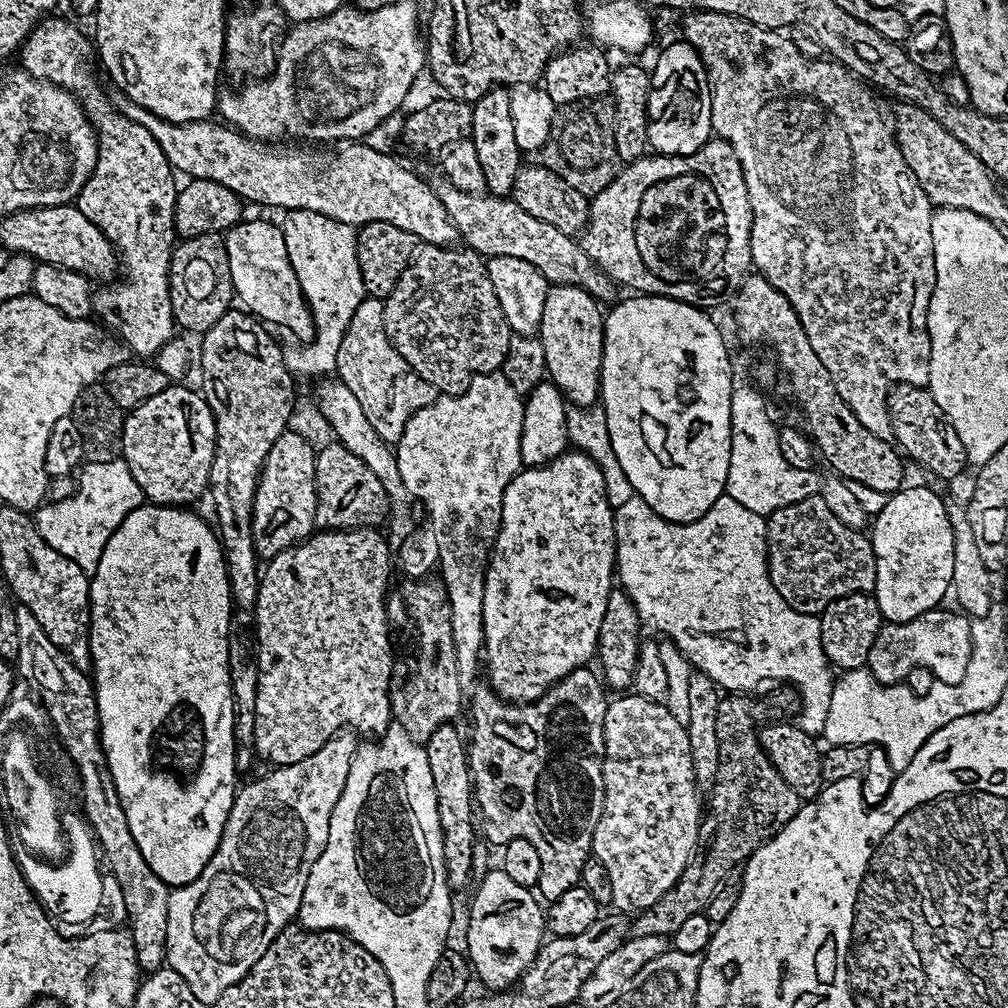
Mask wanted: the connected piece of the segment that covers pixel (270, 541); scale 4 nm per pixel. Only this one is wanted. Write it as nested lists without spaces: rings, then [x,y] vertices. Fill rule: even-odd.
[[[284,432],[270,446],[256,497],[252,503],[252,537],[254,550],[261,561],[273,560],[288,548],[294,548],[313,535],[316,522],[316,454],[317,449],[300,432]]]

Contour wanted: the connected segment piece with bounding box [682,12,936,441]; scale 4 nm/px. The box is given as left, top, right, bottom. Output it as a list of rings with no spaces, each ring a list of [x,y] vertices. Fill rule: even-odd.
[[[709,12],[709,15],[711,17],[710,20],[702,20],[698,14],[689,15],[688,18],[692,21],[692,32],[682,32],[682,36],[687,43],[696,49],[708,73],[708,83],[712,93],[712,131],[719,139],[725,140],[732,147],[734,154],[738,154],[738,162],[742,166],[742,174],[746,178],[746,190],[748,191],[750,206],[752,207],[752,237],[750,238],[750,246],[752,247],[752,262],[755,271],[759,275],[765,276],[790,302],[790,306],[798,314],[798,318],[802,322],[802,330],[806,330],[806,338],[810,338],[810,346],[814,346],[814,354],[818,354],[822,366],[826,366],[828,376],[834,382],[834,390],[838,390],[838,394],[842,394],[842,402],[846,402],[846,406],[850,406],[850,410],[856,415],[858,422],[862,422],[862,426],[866,426],[866,430],[870,430],[870,434],[874,434],[883,440],[891,441],[892,419],[888,413],[890,393],[897,386],[924,388],[930,378],[930,354],[932,353],[932,347],[930,346],[930,334],[928,333],[928,307],[930,306],[930,298],[934,294],[934,286],[936,285],[934,238],[932,237],[932,213],[934,206],[928,201],[928,196],[922,190],[922,186],[916,181],[914,174],[906,166],[906,162],[902,158],[902,150],[896,144],[896,134],[893,125],[889,121],[888,124],[884,121],[884,116],[880,113],[880,108],[876,105],[875,98],[871,96],[873,93],[857,77],[853,76],[847,68],[837,64],[831,58],[808,59],[799,52],[798,46],[792,38],[781,34],[779,31],[763,28],[762,26],[754,26],[750,22],[740,20],[737,16],[714,14],[713,12]],[[708,28],[712,28],[712,32],[716,32],[716,28],[720,28],[720,36],[704,36],[704,32],[708,32]]]

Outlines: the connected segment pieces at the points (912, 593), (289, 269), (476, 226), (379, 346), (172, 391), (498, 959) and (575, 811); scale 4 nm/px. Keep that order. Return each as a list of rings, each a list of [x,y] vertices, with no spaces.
[[[908,488],[887,497],[885,509],[871,521],[870,539],[876,555],[875,598],[885,621],[901,624],[933,611],[944,595],[949,595],[954,574],[954,534],[948,517],[949,505],[928,488]]]
[[[248,219],[229,228],[224,236],[231,284],[237,301],[242,302],[241,307],[249,315],[263,323],[292,332],[297,343],[311,343],[316,338],[316,324],[294,268],[290,265],[283,227],[268,220]]]
[[[444,182],[438,188],[442,206],[448,211],[459,237],[465,240],[471,251],[484,258],[505,256],[506,258],[522,258],[522,262],[530,262],[548,279],[549,285],[569,284],[575,288],[586,290],[598,302],[617,299],[617,285],[609,278],[601,265],[584,251],[573,237],[562,230],[542,222],[526,214],[516,207],[511,199],[491,194],[469,194],[455,188],[453,184]]]
[[[366,298],[354,312],[350,326],[344,331],[344,340],[336,349],[335,375],[348,387],[350,394],[358,398],[362,410],[366,410],[366,418],[370,418],[370,426],[390,446],[399,444],[402,434],[406,430],[406,422],[410,422],[412,415],[426,406],[430,406],[438,398],[438,389],[430,382],[426,382],[411,366],[398,354],[398,350],[390,342],[384,325],[384,300],[380,298]]]
[[[170,386],[166,390],[162,390],[162,394],[154,394],[154,398],[150,398],[146,402],[142,402],[136,408],[131,409],[125,415],[124,429],[122,430],[122,450],[124,451],[123,460],[128,463],[130,474],[134,474],[134,482],[138,482],[138,486],[143,490],[145,497],[151,503],[161,506],[192,506],[192,503],[201,495],[205,495],[208,479],[210,478],[210,470],[214,462],[214,450],[216,449],[216,419],[210,410],[210,406],[204,401],[203,395],[199,392],[191,392],[183,386]]]
[[[501,870],[491,872],[483,877],[485,880],[472,898],[472,909],[468,912],[466,955],[478,980],[480,976],[481,982],[488,987],[485,989],[508,990],[531,967],[545,943],[546,912],[541,901],[529,889],[508,878]]]
[[[588,666],[576,668],[566,678],[560,680],[555,687],[549,689],[539,700],[531,704],[517,706],[507,700],[502,700],[488,686],[477,686],[470,693],[470,700],[472,700],[472,740],[470,736],[470,739],[467,741],[468,765],[472,771],[474,800],[478,805],[479,815],[481,812],[484,815],[485,822],[492,828],[498,827],[499,824],[504,824],[509,837],[525,839],[538,850],[538,855],[541,859],[541,876],[538,892],[548,902],[557,900],[559,896],[566,894],[566,890],[570,890],[580,884],[580,872],[584,869],[584,863],[592,856],[594,830],[598,826],[598,818],[602,818],[602,806],[604,805],[604,783],[602,782],[604,719],[606,718],[606,710],[610,703],[610,696],[607,696],[609,693],[606,691],[601,677],[595,671],[592,673],[590,669],[591,667]]]

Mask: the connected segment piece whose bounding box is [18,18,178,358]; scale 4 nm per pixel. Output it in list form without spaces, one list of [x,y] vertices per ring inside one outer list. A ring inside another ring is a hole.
[[[52,19],[41,20],[26,38],[18,53],[19,67],[29,72],[35,80],[45,80],[47,84],[54,84],[57,88],[72,93],[79,100],[81,108],[88,113],[88,120],[92,123],[92,131],[95,132],[98,141],[98,159],[96,168],[76,195],[74,203],[78,210],[82,210],[82,214],[86,214],[86,218],[90,218],[90,222],[94,222],[94,226],[98,226],[98,230],[102,230],[102,234],[106,234],[106,238],[116,250],[122,272],[128,275],[128,280],[122,281],[121,284],[112,282],[101,287],[104,289],[101,292],[99,289],[92,297],[92,306],[95,315],[101,316],[99,319],[103,327],[123,340],[133,357],[152,358],[155,352],[162,351],[171,342],[172,332],[177,331],[176,319],[168,297],[168,271],[172,261],[172,250],[178,243],[174,226],[178,176],[166,154],[162,154],[162,146],[154,142],[154,134],[150,134],[146,126],[126,118],[126,114],[116,109],[110,96],[108,100],[107,94],[100,89],[100,84],[96,81],[94,44],[89,33],[87,36],[78,25],[71,24],[68,20]]]

